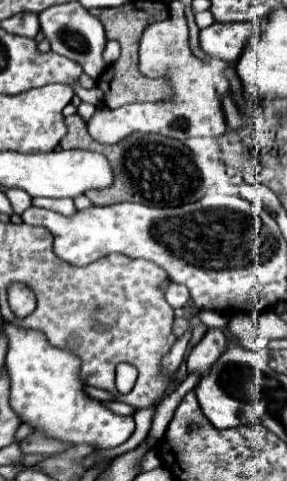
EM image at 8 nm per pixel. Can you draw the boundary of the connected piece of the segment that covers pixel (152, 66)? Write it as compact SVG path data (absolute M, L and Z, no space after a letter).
M170 16L162 22L154 22L144 30L140 40L140 72L148 78L168 78L172 94L162 102L126 104L110 110L98 106L94 116L88 120L90 136L100 144L116 144L130 132L154 132L168 138L194 138L194 136L220 136L226 130L222 106L216 98L216 72L192 56L188 48L188 26L186 18Z

